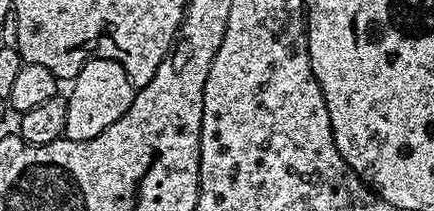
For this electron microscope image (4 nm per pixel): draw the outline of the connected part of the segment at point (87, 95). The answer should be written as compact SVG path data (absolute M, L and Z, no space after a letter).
M89 58L80 68L80 72L73 78L74 86L68 93L68 120L66 121L65 137L73 142L92 140L108 128L108 124L116 124L124 112L132 104L136 88L130 83L128 72L116 60L107 58Z

